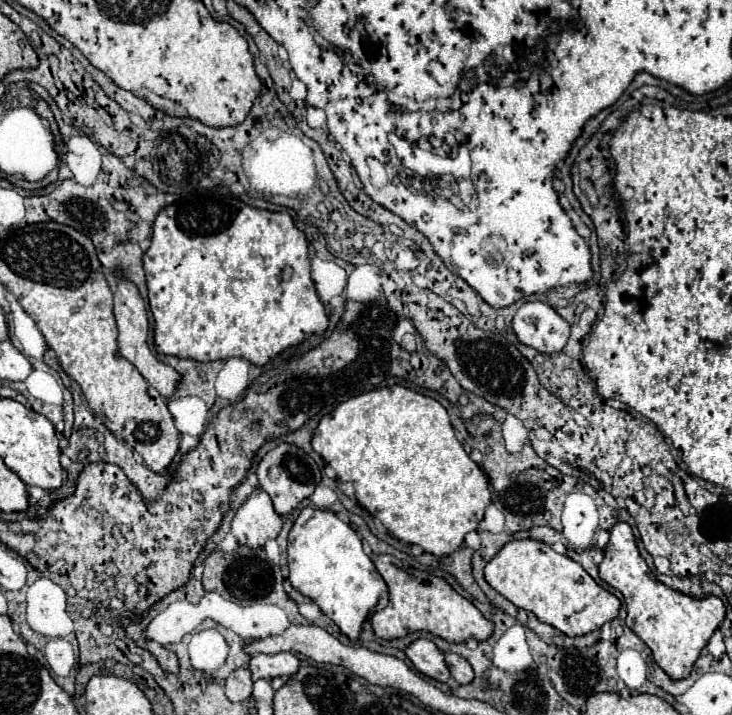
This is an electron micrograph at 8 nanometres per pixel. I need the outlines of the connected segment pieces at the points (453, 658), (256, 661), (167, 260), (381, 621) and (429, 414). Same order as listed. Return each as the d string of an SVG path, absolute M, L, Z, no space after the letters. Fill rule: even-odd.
M444 653L444 659L446 659L446 665L450 669L450 675L460 683L460 685L466 685L474 679L474 673L472 673L472 667L466 659L462 659L460 655L456 653Z
M274 653L274 655L254 655L250 659L252 681L258 679L274 679L274 677L290 677L298 671L298 657L292 653Z
M222 195L176 201L158 213L152 227L152 243L142 263L154 317L154 349L160 355L194 361L242 357L254 365L266 365L286 347L298 345L312 333L322 333L328 325L326 309L310 277L308 241L286 211L256 209L236 197ZM282 267L292 267L296 283L282 283Z
M392 555L374 557L374 565L390 591L388 605L370 617L376 637L396 639L396 637L404 637L408 631L428 631L450 643L460 643L466 641L468 637L474 637L476 641L484 641L492 635L494 629L492 621L484 619L484 615L468 599L458 595L444 579L436 575L422 575L422 573L414 577L414 571L404 569L400 561Z
M392 385L392 387L382 387L382 389L374 389L374 391L368 391L368 393L362 393L354 399L348 399L344 403L340 403L330 417L322 417L318 427L314 429L314 435L312 435L312 449L336 471L336 477L338 481L352 481L354 485L354 493L356 493L356 499L358 503L370 513L374 515L394 537L398 537L400 541L404 543L412 543L412 545L420 545L426 553L432 553L432 555L450 555L452 551L460 549L462 543L464 543L464 535L468 531L476 531L478 523L482 521L484 517L484 509L488 507L490 503L490 489L488 489L488 481L486 481L486 475L482 473L482 469L468 457L468 453L464 451L464 447L460 445L460 441L456 439L454 435L454 429L450 425L450 419L448 419L448 413L446 409L434 401L432 397L424 397L408 387L402 387L402 385Z

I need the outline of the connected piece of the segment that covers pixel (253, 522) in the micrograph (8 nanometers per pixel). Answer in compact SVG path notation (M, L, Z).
M256 489L240 505L232 519L232 535L248 547L262 547L268 537L276 537L282 529L282 519L274 513L266 491Z

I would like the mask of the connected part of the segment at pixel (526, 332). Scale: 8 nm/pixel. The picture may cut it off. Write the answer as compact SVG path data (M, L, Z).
M540 301L524 303L512 319L512 329L520 343L540 353L562 351L570 337L568 321Z

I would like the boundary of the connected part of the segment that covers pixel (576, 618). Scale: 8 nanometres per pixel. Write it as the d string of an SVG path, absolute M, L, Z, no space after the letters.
M516 539L506 543L484 567L486 581L516 607L534 613L542 623L556 627L564 635L586 635L618 615L620 601L600 587L580 563L556 553L536 539Z

